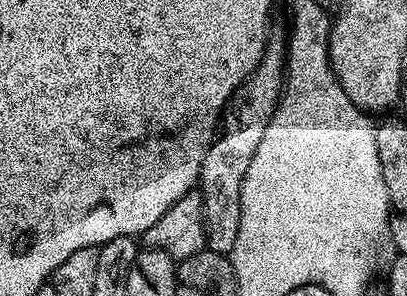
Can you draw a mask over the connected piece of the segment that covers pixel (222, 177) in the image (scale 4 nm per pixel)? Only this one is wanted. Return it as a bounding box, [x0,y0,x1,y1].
[198,32,286,254]

